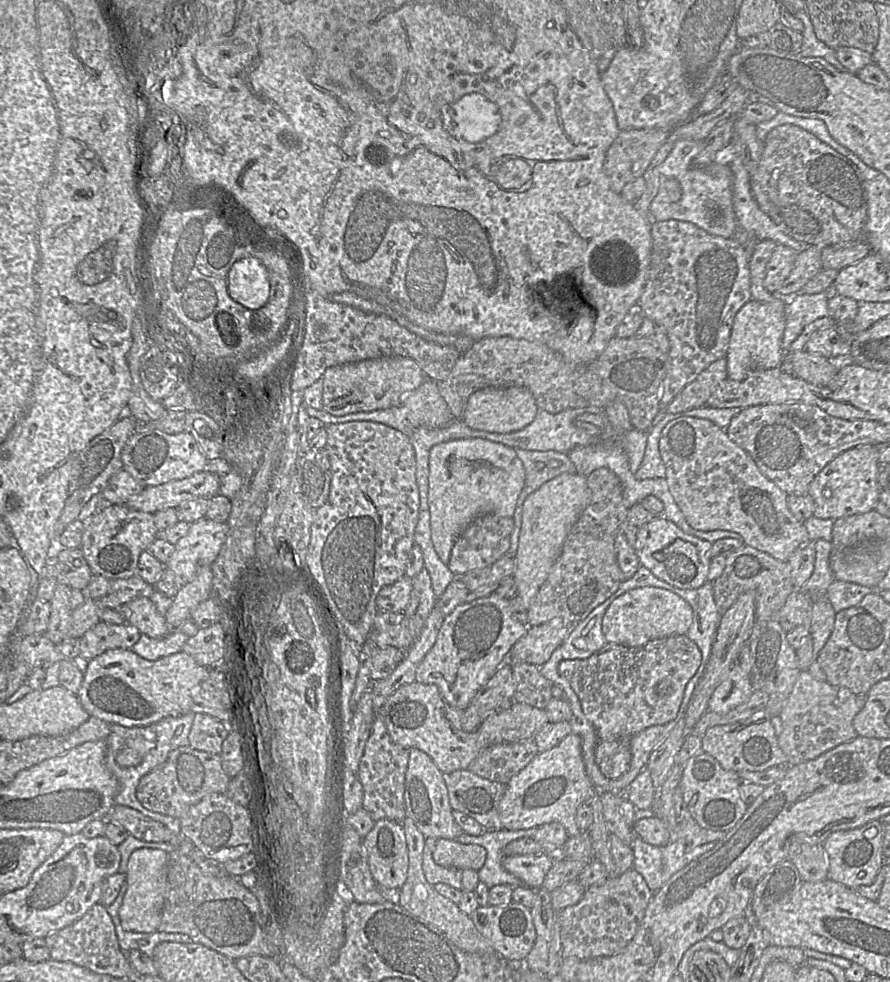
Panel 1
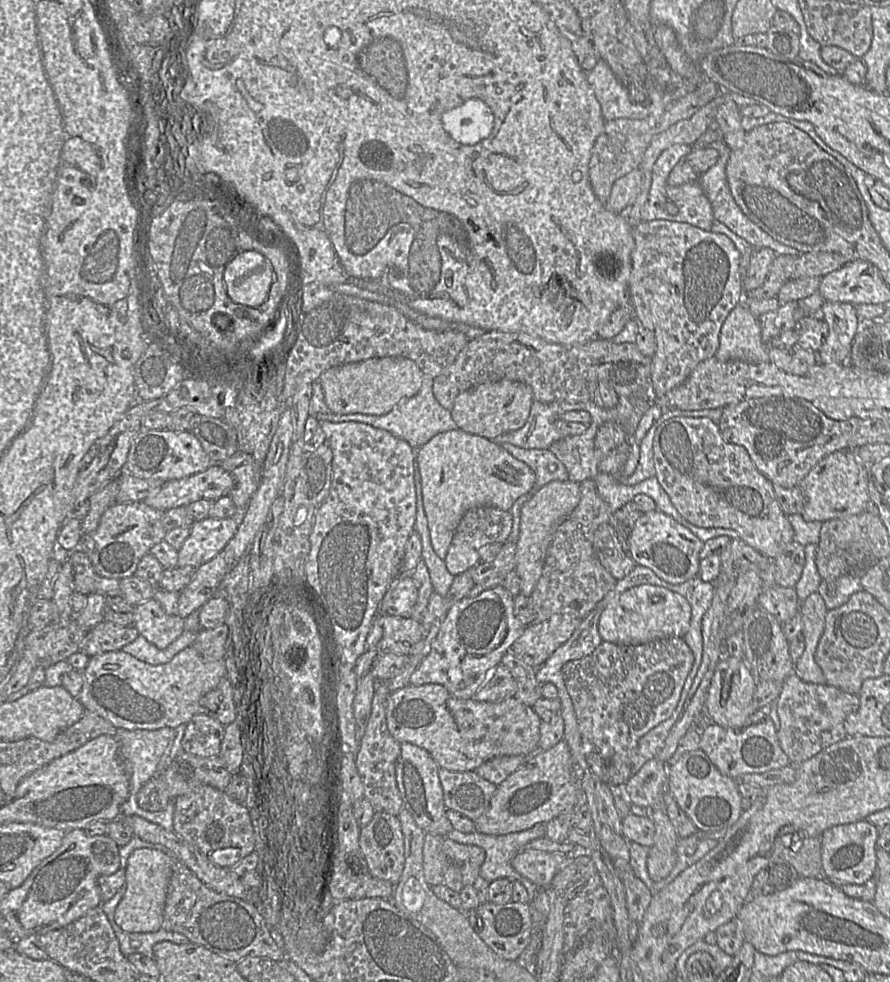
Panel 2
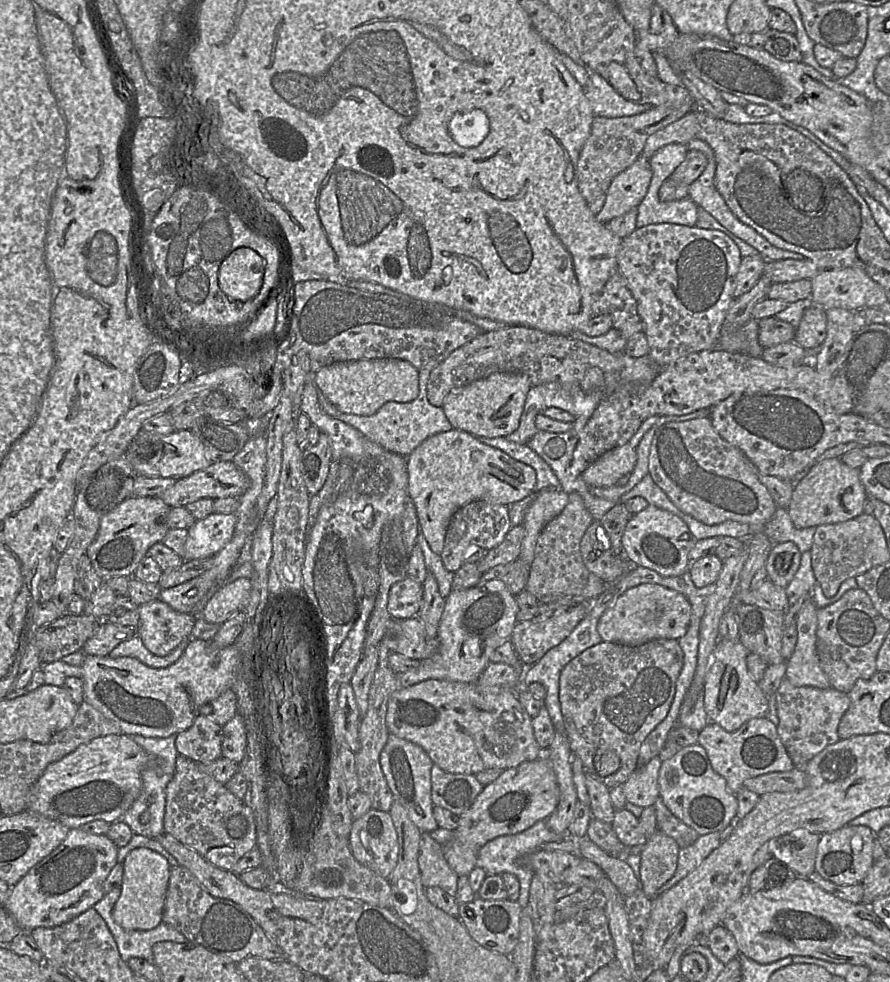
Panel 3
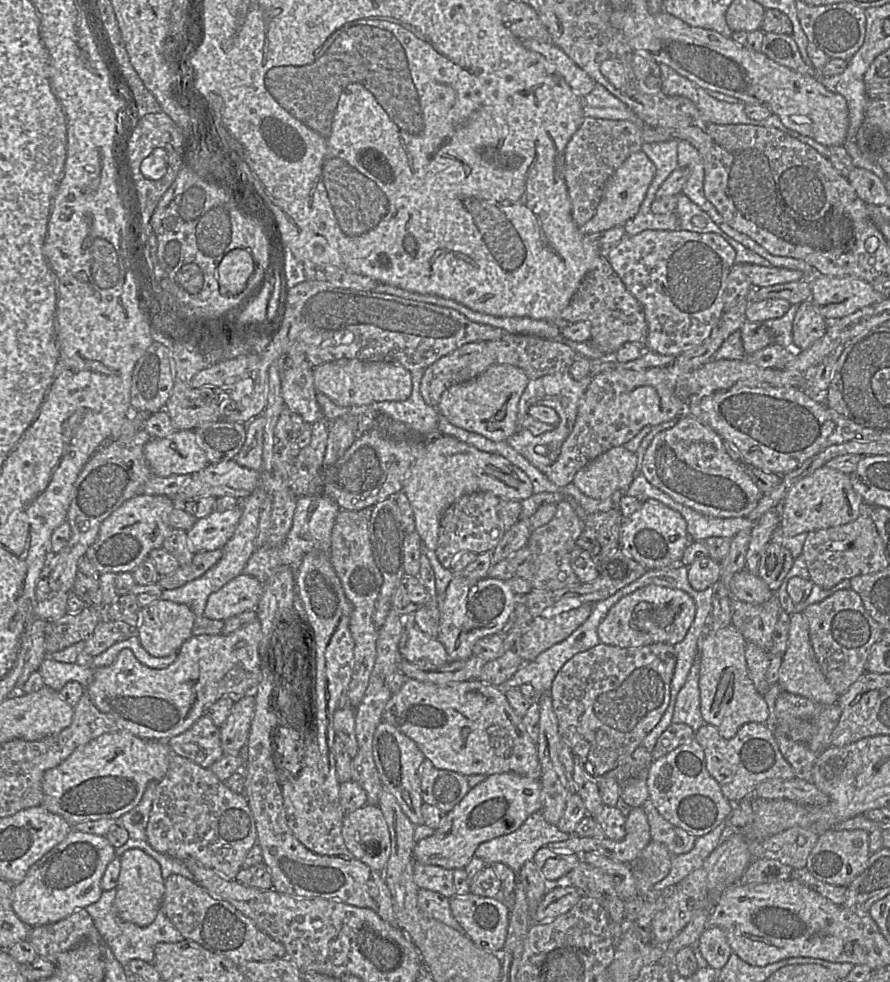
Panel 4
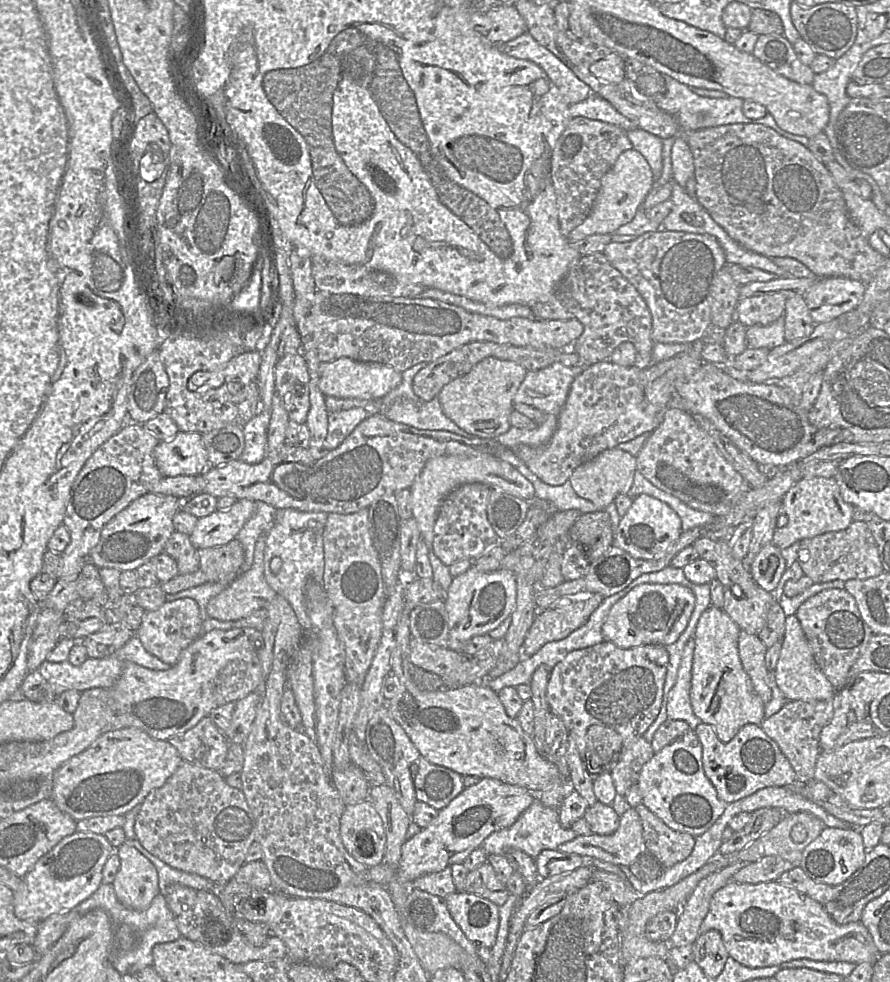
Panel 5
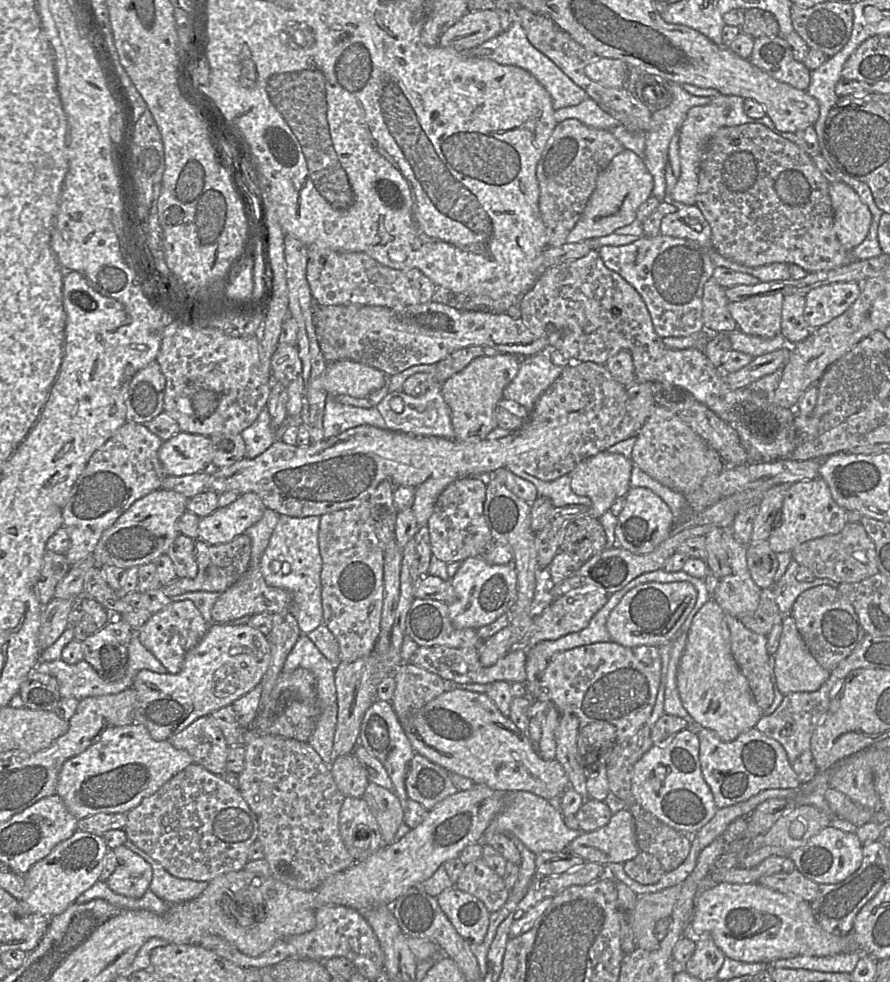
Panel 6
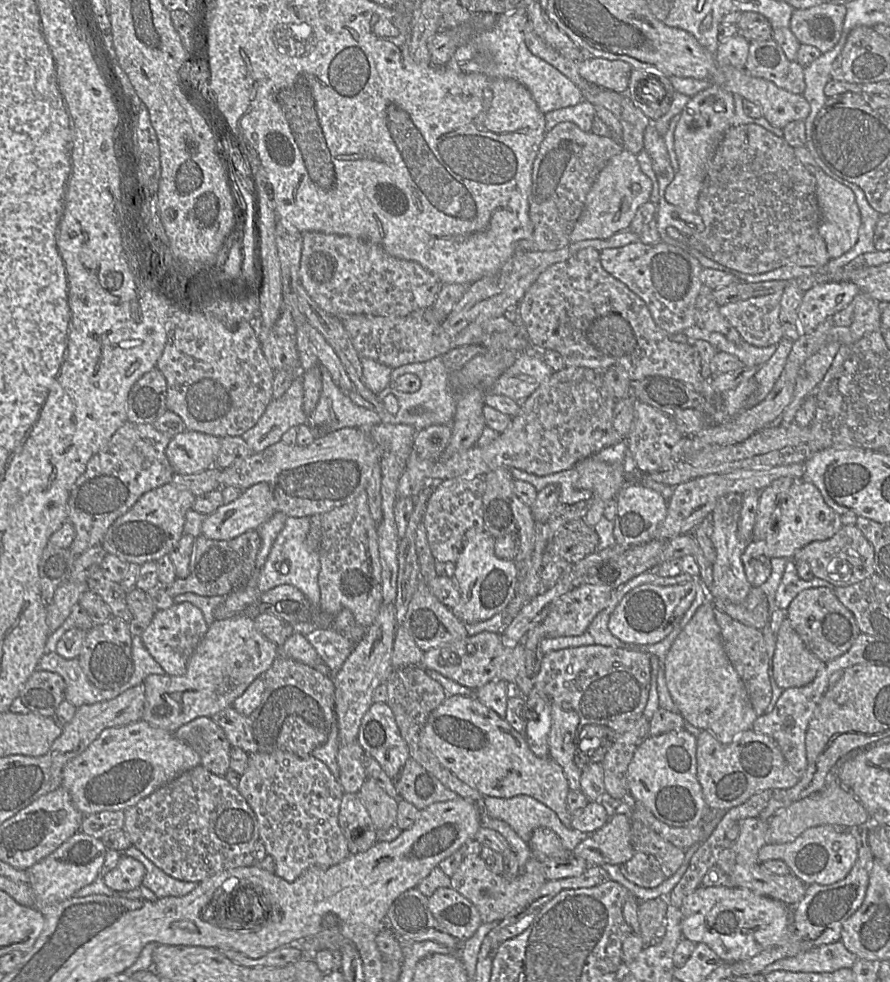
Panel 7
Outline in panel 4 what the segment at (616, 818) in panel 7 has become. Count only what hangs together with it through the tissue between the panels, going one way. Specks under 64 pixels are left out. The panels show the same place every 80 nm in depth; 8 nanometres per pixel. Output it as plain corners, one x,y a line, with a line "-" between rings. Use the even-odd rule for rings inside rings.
634,807
626,816
626,834
622,840
607,837
599,839
572,835
561,842
549,843
547,847
557,853
597,853
617,862
628,864
652,841
646,813
642,807

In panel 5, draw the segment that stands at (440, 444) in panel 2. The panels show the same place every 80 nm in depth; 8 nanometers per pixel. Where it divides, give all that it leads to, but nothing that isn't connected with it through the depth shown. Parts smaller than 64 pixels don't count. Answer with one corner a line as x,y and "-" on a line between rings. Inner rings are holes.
490,454
477,457
439,456
430,459
410,487
411,507
421,538
432,549
434,526
443,500
457,487
469,483
482,483
500,489
517,498
530,501
535,497
533,485
509,463

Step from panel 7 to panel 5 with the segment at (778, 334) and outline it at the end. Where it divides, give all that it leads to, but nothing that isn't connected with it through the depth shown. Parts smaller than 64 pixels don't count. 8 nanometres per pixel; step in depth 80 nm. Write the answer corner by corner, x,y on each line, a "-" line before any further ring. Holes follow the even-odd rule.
765,294
740,299
736,306
735,318
747,328
769,325
782,316
786,300
781,294

